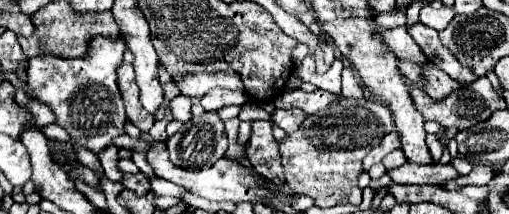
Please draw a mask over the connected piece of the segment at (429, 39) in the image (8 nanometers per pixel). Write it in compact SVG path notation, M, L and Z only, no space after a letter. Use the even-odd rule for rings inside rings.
M416 23L416 25L408 27L408 33L412 33L414 41L420 45L422 53L430 59L432 65L436 65L438 69L442 69L444 73L448 73L452 79L466 81L466 83L476 81L476 77L470 73L470 69L462 67L460 61L440 43L438 33L434 29L428 29L426 25Z

